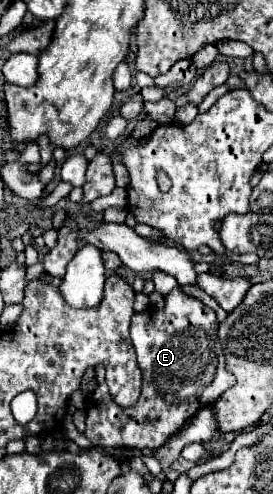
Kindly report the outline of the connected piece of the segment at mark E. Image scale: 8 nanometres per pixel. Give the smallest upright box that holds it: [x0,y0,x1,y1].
[86,286,234,448]

